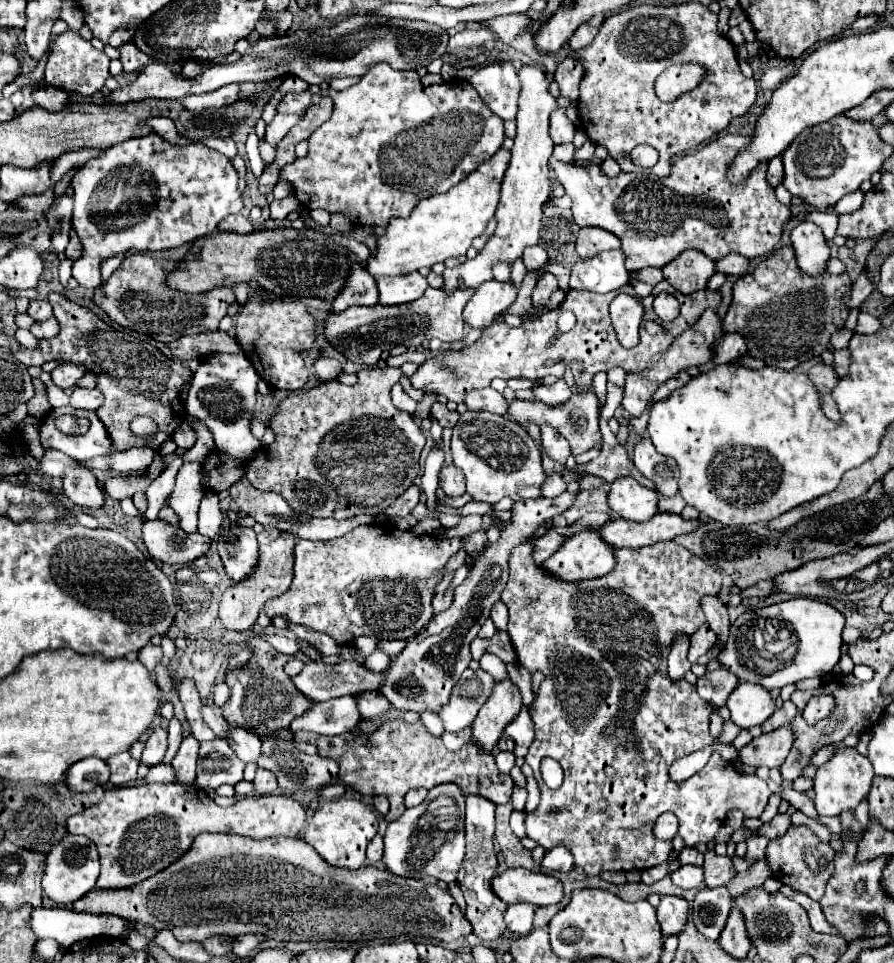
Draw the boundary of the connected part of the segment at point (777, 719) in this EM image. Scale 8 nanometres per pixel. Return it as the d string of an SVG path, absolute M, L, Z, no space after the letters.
M788 700L788 702L782 704L782 708L778 708L778 710L762 724L762 730L778 730L778 728L782 728L782 726L788 726L788 724L794 720L796 714L798 714L798 708Z

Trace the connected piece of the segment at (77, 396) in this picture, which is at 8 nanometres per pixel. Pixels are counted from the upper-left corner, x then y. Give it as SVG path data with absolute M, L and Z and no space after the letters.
M74 388L74 392L70 394L70 404L82 410L98 410L102 406L102 392L96 388L94 390Z

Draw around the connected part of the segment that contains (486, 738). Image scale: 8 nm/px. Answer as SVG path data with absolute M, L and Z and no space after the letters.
M510 680L494 682L490 700L480 708L474 724L472 724L472 742L486 752L496 754L498 740L506 728L506 724L520 712L522 698L518 686Z

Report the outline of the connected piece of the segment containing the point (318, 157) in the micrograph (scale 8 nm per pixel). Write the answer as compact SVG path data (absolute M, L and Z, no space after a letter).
M376 64L358 84L342 92L326 90L326 96L334 100L330 120L310 136L308 154L286 164L280 172L280 180L286 180L292 186L294 196L306 210L324 208L330 214L344 214L358 226L386 226L394 216L410 216L420 200L448 192L502 146L506 138L504 122L478 100L478 92L474 92L468 82L452 80L446 84L422 86L416 74L412 74L412 78L406 74L402 84L400 70L394 70L388 64Z

